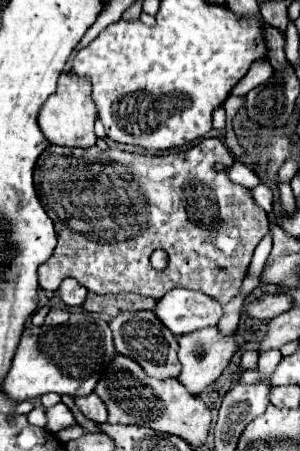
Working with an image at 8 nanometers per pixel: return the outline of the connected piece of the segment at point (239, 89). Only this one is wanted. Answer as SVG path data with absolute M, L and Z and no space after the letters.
M259 59L253 61L253 65L249 67L249 71L245 73L245 77L231 89L231 95L235 97L245 97L253 87L265 83L271 77L271 65L267 59Z

